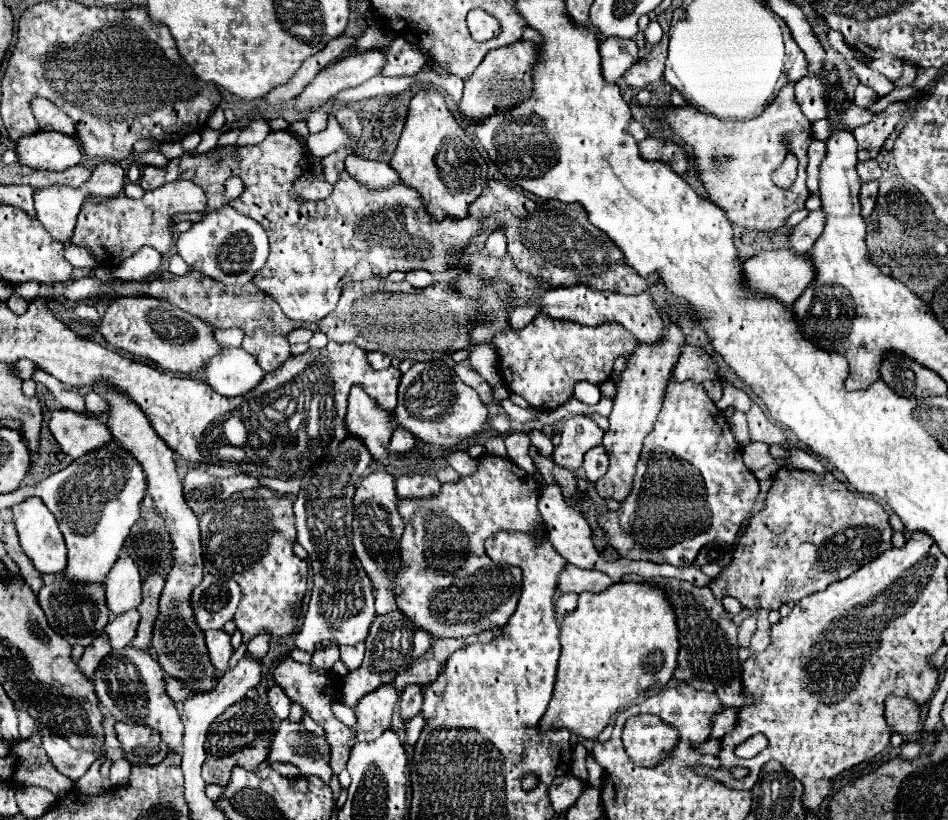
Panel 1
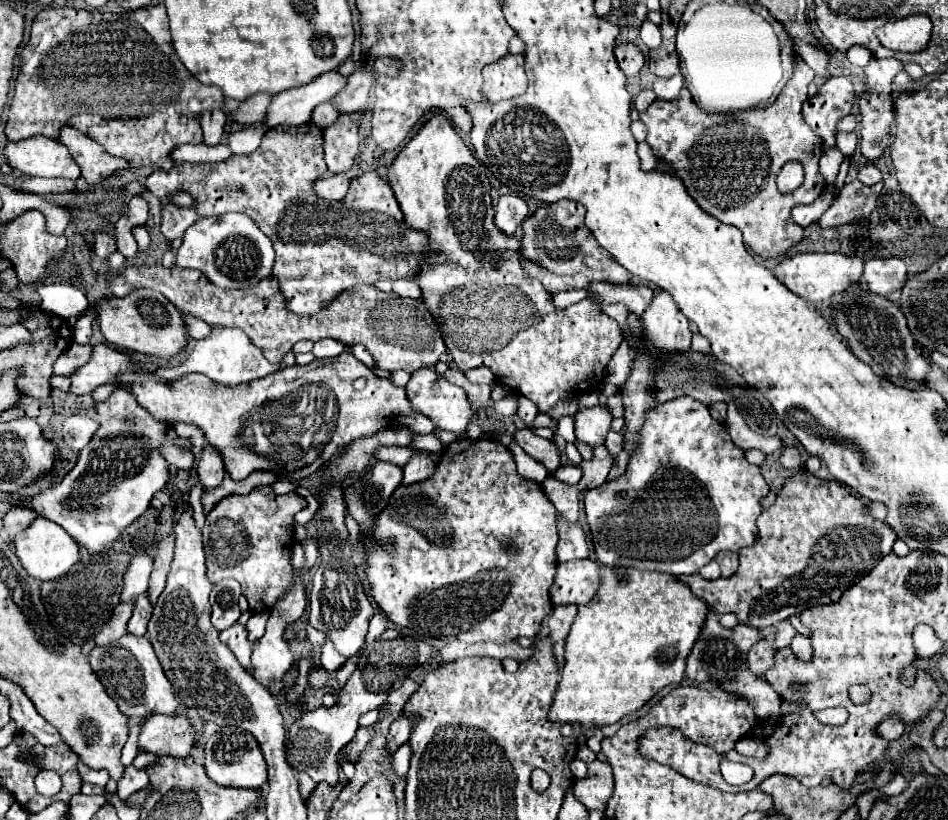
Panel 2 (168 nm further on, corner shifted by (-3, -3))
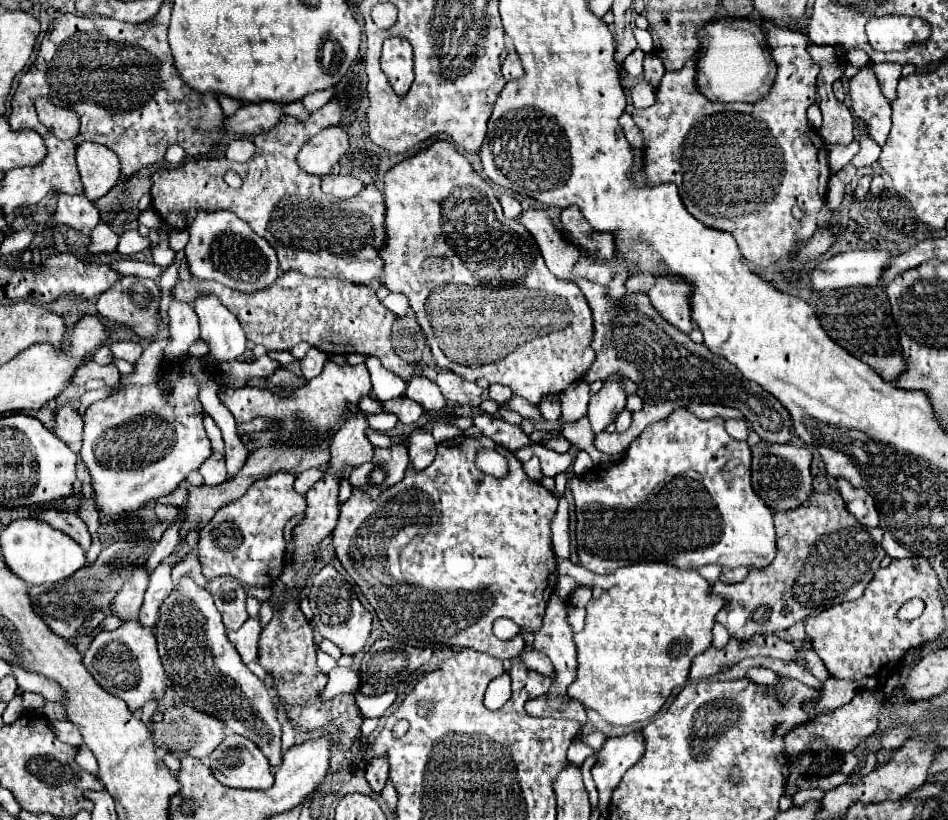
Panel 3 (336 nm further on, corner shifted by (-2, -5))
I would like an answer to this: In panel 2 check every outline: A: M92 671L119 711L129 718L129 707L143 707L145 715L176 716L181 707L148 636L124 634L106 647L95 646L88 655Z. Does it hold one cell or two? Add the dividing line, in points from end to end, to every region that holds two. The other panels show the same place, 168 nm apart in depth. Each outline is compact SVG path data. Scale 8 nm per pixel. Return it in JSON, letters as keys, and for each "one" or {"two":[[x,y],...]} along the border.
{"A":"one"}

